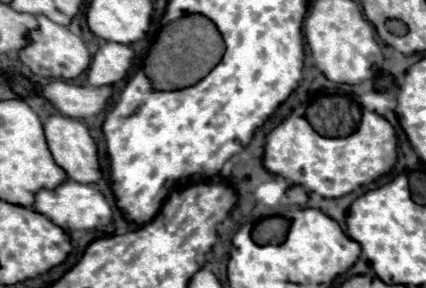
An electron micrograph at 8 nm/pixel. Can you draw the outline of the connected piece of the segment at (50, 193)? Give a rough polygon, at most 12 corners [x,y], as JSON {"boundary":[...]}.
{"boundary":[[96,186],[38,190],[32,208],[64,230],[112,222]]}

